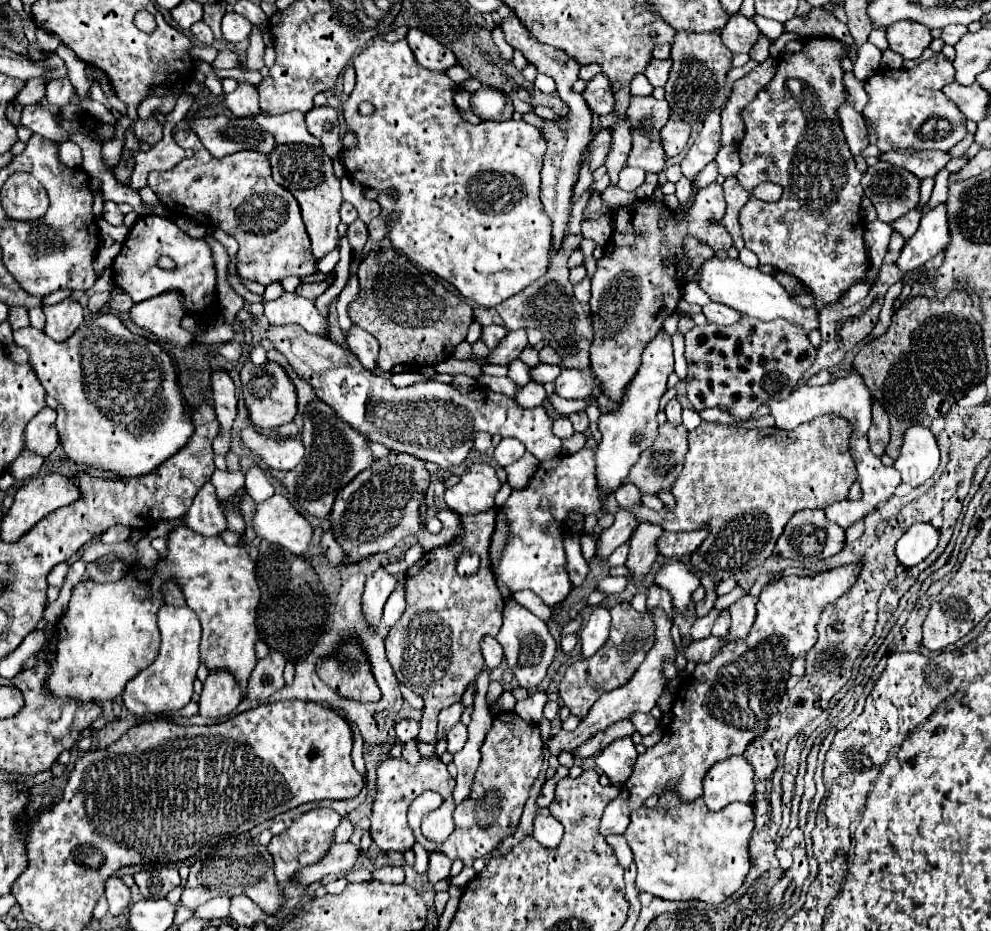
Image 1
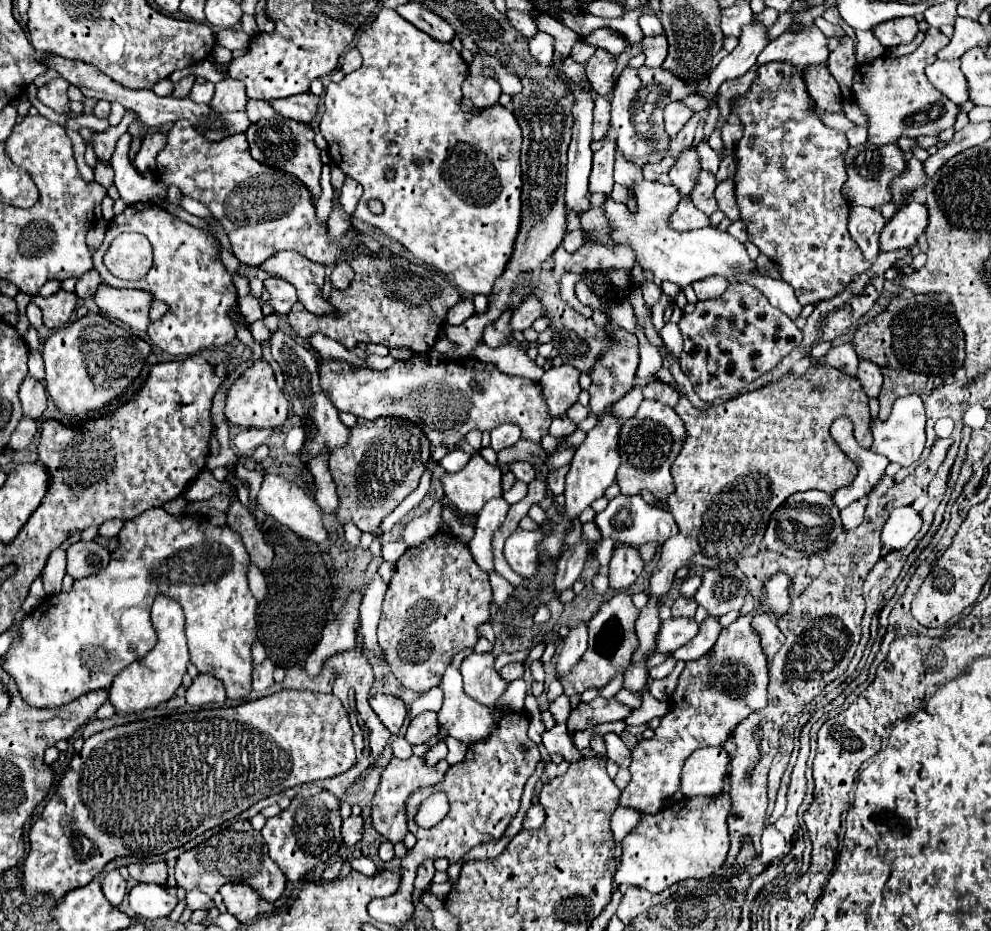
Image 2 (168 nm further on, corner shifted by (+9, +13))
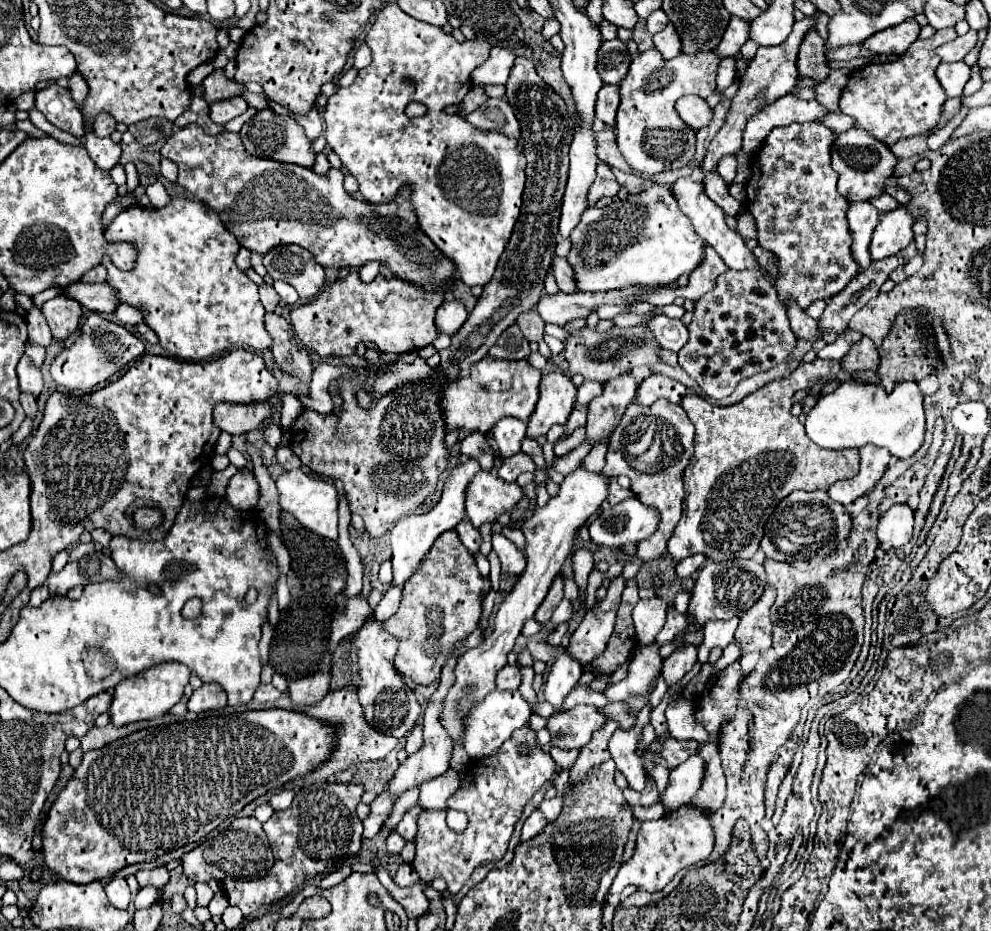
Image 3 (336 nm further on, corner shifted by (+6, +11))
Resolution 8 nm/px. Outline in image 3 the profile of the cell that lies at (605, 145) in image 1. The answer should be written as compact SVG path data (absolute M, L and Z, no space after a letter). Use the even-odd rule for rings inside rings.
M604 85L598 91L598 101L596 101L596 117L604 121L606 125L614 125L616 119L616 109L618 109L620 93L618 85Z

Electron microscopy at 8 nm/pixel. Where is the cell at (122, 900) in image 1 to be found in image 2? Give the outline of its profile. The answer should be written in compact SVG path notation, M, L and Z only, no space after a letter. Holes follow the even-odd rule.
M117 869L115 871L109 871L105 875L101 887L103 887L103 893L105 893L105 897L107 897L107 901L111 905L117 907L123 901L123 897L125 897L125 879L119 875Z

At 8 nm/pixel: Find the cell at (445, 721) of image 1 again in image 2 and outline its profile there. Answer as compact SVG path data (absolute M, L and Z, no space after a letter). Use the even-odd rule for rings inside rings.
M425 711L419 717L415 717L405 733L405 739L413 745L427 741L429 737L433 737L435 733L439 733L439 723L437 723L437 713L435 711Z

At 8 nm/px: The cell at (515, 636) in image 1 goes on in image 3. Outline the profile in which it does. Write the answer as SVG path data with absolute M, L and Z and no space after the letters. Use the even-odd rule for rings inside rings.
M506 665L496 677L496 687L500 691L518 689L520 687L520 667L518 665Z

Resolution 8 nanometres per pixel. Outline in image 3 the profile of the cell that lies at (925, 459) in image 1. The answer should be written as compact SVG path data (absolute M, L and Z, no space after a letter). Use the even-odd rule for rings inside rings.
M846 381L812 407L804 425L808 437L824 449L864 447L866 443L874 443L878 447L886 447L898 459L908 459L924 441L922 391L914 381L898 383L892 393L884 393L878 383Z

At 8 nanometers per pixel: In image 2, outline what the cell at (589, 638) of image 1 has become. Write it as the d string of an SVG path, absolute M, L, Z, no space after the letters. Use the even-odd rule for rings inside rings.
M577 623L571 627L569 635L563 639L563 651L557 659L557 677L569 671L587 649L587 623Z

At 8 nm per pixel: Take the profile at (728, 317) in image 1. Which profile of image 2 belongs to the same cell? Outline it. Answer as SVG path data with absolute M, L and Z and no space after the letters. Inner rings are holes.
M707 277L707 279L693 283L693 289L695 289L695 295L699 301L717 299L719 295L723 295L723 291L727 291L727 287L729 287L729 281L721 279L721 277Z

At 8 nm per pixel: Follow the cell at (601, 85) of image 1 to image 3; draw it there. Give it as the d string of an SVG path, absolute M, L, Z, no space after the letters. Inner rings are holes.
M602 41L602 49L598 49L598 73L604 83L620 85L628 73L630 61L632 57L624 41Z

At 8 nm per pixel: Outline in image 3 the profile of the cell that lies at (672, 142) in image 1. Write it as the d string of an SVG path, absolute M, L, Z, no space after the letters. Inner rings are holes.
M694 95L680 97L676 103L676 111L692 129L702 129L712 121L712 109L702 97L694 97Z

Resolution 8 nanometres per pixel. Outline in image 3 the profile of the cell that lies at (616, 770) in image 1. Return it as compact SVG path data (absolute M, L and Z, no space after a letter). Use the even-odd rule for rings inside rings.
M649 705L644 706L639 712L634 725L630 729L618 729L608 743L608 749L612 753L612 759L616 763L616 769L624 773L628 779L628 785L634 791L644 789L644 779L646 771L642 765L642 759L638 755L638 743L642 737L642 727L650 722L650 713L652 709Z

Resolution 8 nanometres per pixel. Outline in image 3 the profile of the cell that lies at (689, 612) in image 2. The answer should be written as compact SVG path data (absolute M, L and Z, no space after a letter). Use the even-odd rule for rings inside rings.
M670 607L668 609L668 619L666 619L666 625L662 627L662 631L656 635L656 639L654 639L654 643L656 645L664 645L664 643L668 643L668 641L672 641L682 629L686 629L686 615L682 615L682 613L678 613L674 607Z

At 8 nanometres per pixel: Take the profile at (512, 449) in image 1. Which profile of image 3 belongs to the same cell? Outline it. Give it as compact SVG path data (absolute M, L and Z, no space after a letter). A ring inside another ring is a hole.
M502 417L492 429L494 441L498 443L498 451L502 457L510 457L520 451L520 443L526 437L526 423L516 417Z

